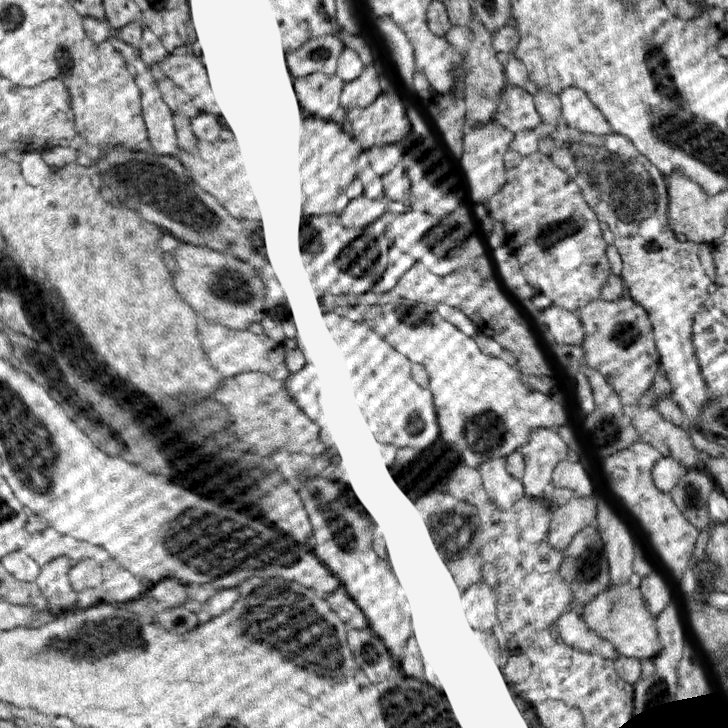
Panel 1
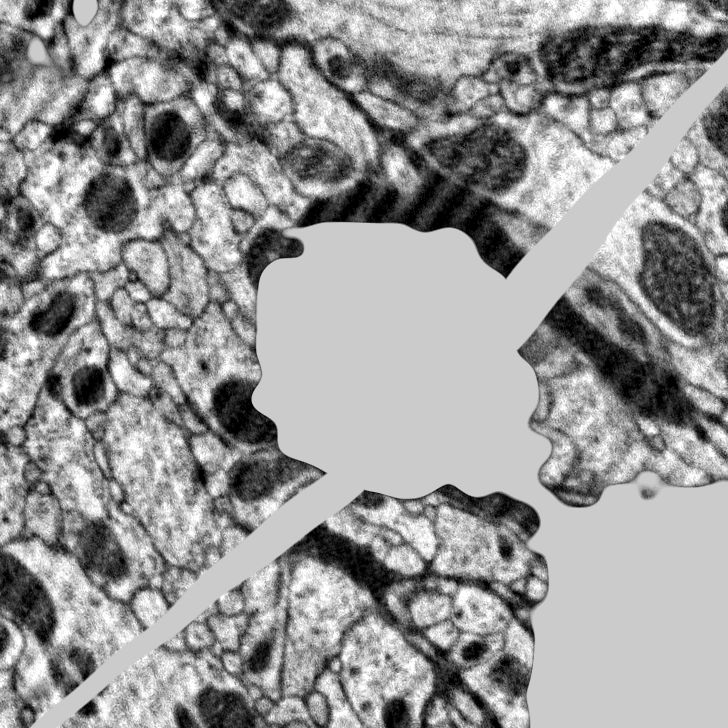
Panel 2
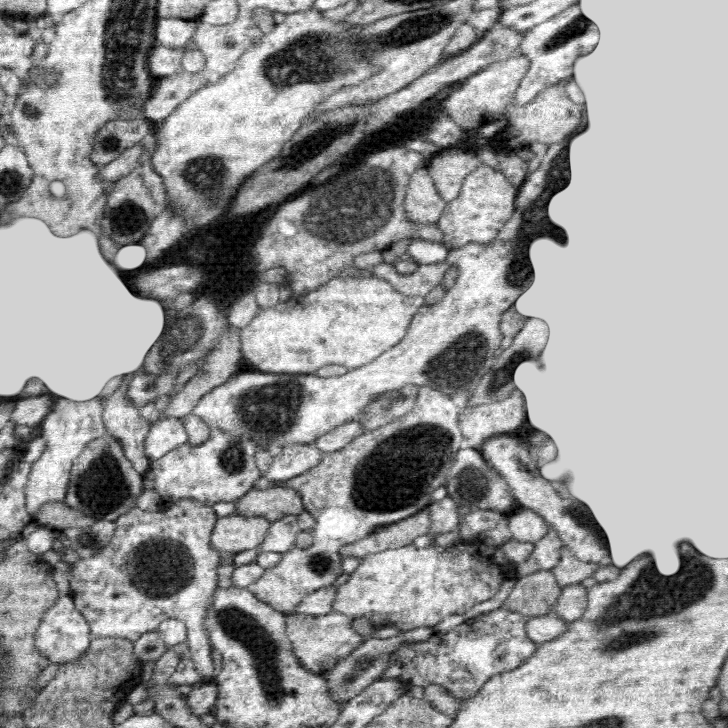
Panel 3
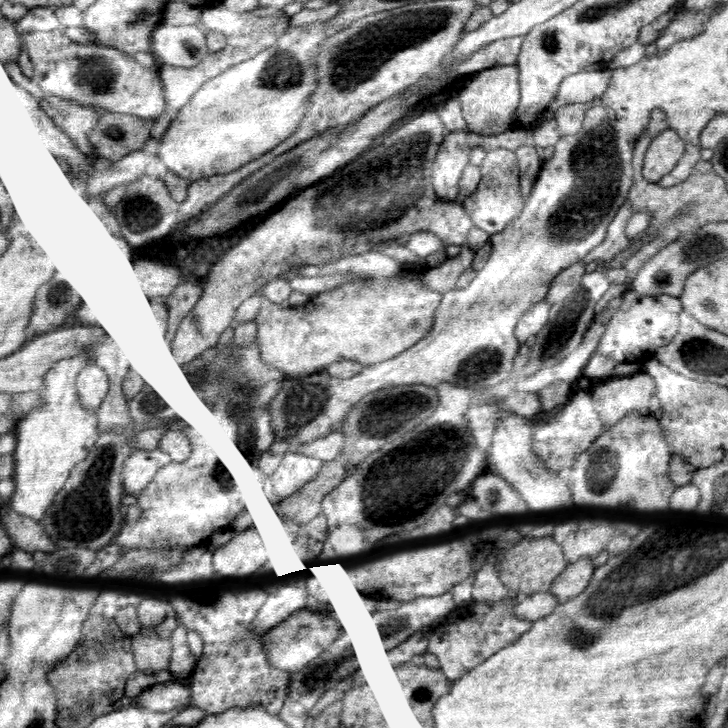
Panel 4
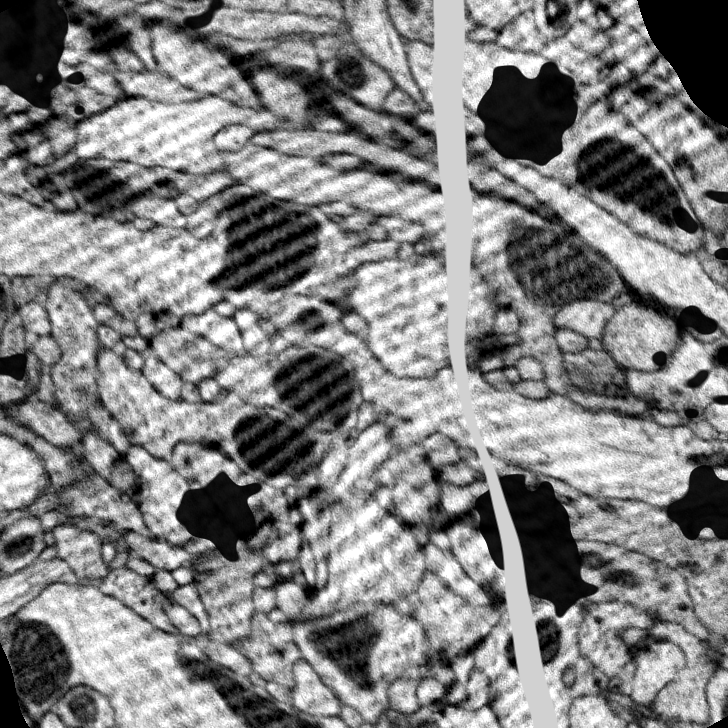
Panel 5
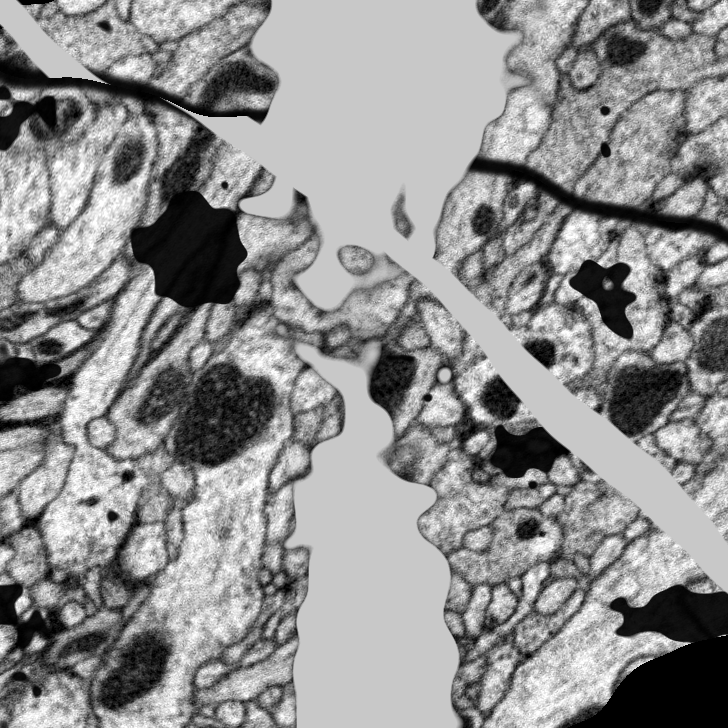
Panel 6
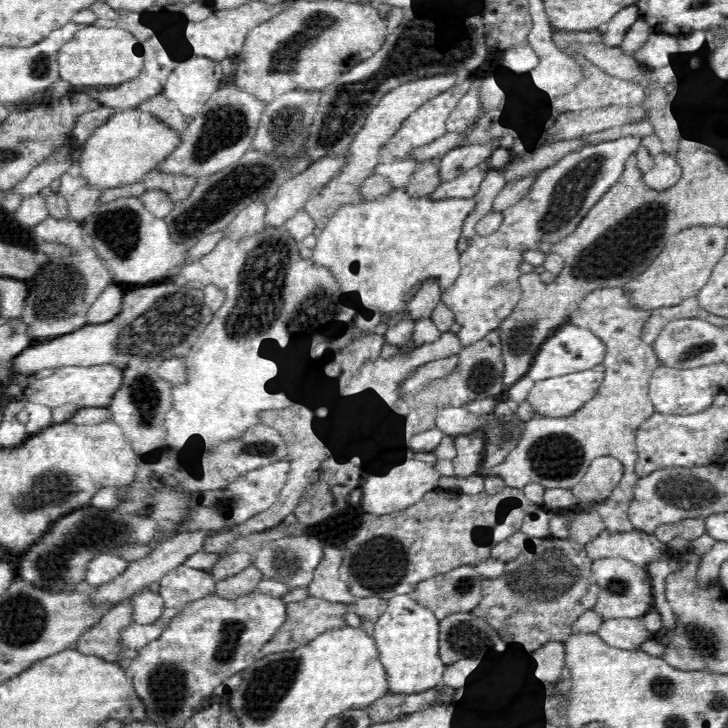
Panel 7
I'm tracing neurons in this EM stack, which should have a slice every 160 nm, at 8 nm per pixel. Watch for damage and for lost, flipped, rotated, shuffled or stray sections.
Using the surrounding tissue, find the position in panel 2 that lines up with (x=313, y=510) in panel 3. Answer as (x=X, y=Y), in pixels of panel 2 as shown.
(x=197, y=336)

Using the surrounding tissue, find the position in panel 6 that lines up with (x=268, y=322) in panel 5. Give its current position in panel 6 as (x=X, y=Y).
(x=303, y=437)

